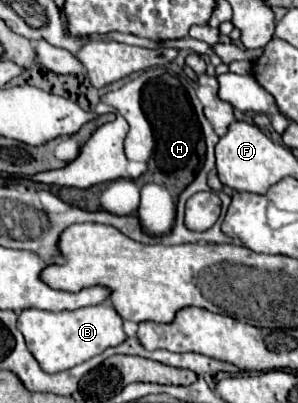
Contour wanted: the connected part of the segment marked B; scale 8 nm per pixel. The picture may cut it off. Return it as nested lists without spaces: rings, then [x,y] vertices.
[[[110,303],[82,307],[76,311],[58,311],[58,313],[42,309],[24,309],[18,317],[18,329],[26,339],[28,351],[34,355],[34,359],[46,373],[72,369],[100,355],[104,349],[116,347],[126,341],[122,317]]]

